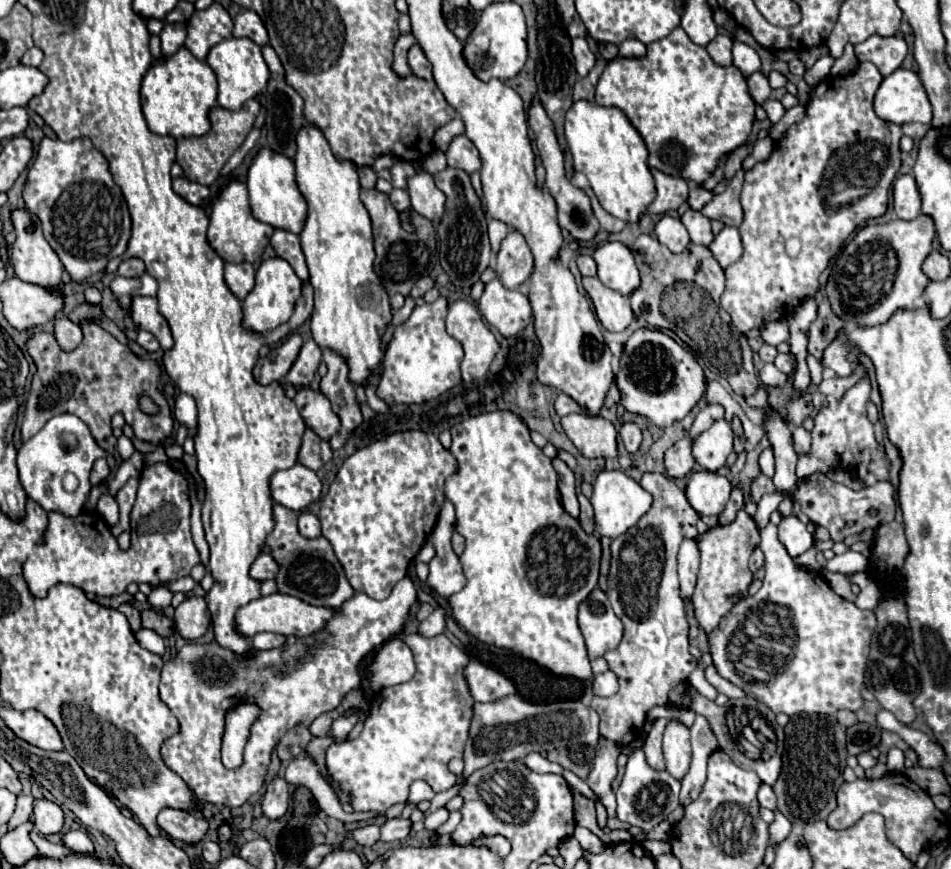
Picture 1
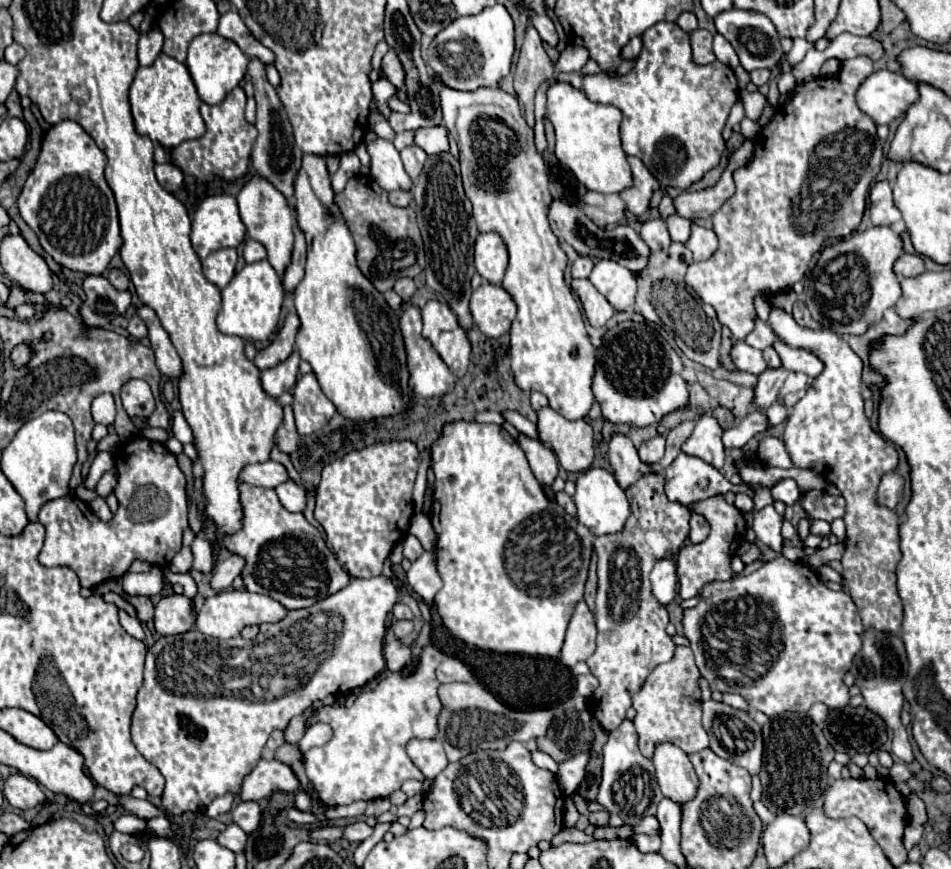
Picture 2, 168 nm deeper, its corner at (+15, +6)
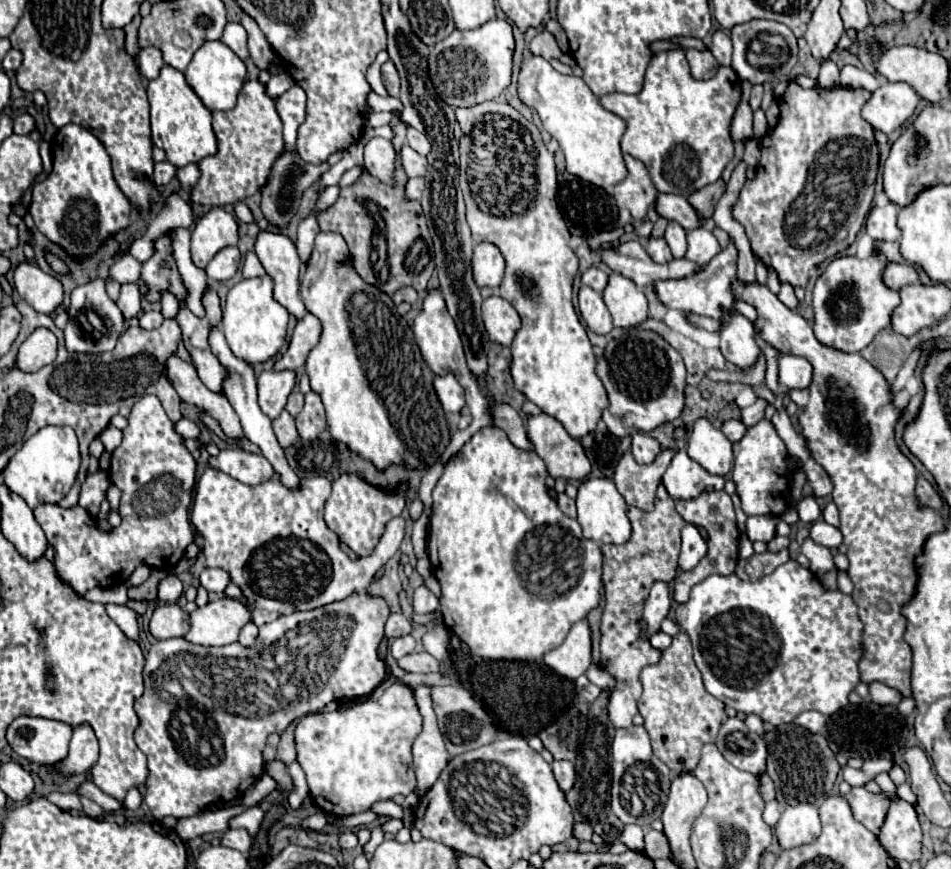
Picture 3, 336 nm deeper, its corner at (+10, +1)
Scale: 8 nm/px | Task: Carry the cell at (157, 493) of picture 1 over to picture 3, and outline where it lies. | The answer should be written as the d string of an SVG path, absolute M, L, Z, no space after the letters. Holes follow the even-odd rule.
M143 395L131 409L129 425L123 431L123 443L113 451L111 481L121 489L121 525L103 533L95 519L83 511L79 505L71 509L63 509L59 505L41 505L35 509L35 519L45 531L49 543L55 549L55 567L61 579L65 579L79 595L85 595L93 587L113 587L117 583L125 583L129 575L139 567L147 565L159 571L171 571L185 555L187 545L193 543L193 529L189 521L189 505L191 491L195 485L195 459L183 445L183 437L175 433L173 423L163 411L161 401L155 395Z

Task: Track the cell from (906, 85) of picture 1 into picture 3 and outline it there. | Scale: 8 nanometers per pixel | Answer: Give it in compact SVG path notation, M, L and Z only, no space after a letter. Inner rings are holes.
M885 83L863 107L863 119L875 129L891 133L899 129L917 109L919 95L907 83Z

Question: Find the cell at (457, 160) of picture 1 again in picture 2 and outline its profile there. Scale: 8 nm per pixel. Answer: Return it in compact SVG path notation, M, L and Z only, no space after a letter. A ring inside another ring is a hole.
M420 128L414 134L414 144L420 146L426 154L442 154L448 152L448 138L446 138L446 128Z

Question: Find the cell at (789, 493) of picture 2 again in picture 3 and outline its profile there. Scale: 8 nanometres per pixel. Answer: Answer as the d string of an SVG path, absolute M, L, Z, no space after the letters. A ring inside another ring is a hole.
M801 497L799 501L795 501L793 503L793 507L795 507L795 511L799 513L799 519L803 521L803 523L813 523L813 521L817 521L817 517L821 515L821 509L819 509L819 505L815 503L815 499L813 497Z

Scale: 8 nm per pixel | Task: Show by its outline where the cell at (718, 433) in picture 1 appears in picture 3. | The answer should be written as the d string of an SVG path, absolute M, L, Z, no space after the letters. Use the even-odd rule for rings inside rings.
M705 417L697 419L693 425L687 455L713 475L727 475L733 467L731 441Z

